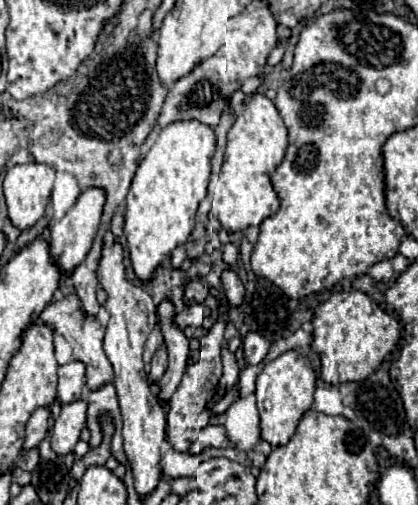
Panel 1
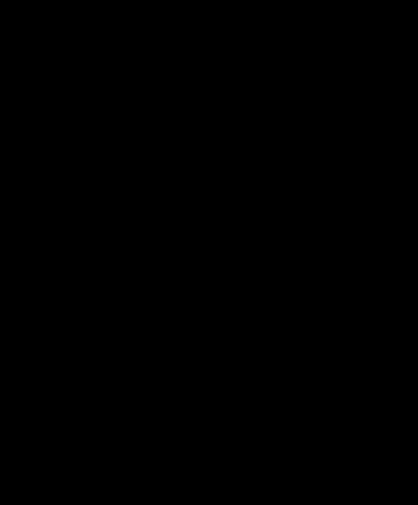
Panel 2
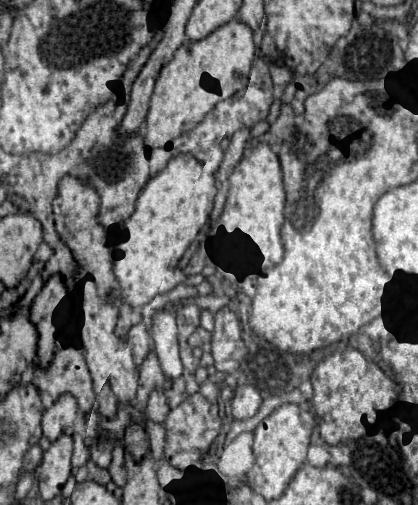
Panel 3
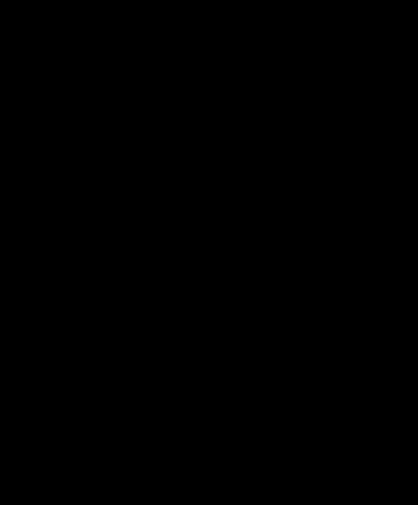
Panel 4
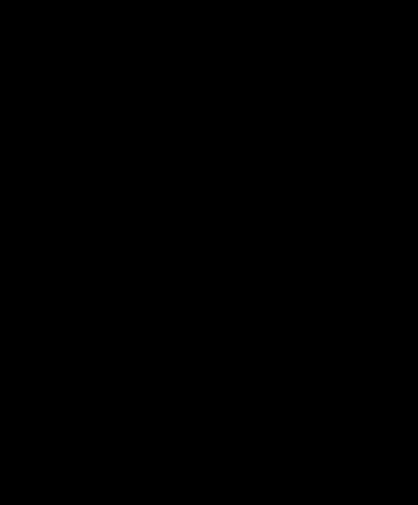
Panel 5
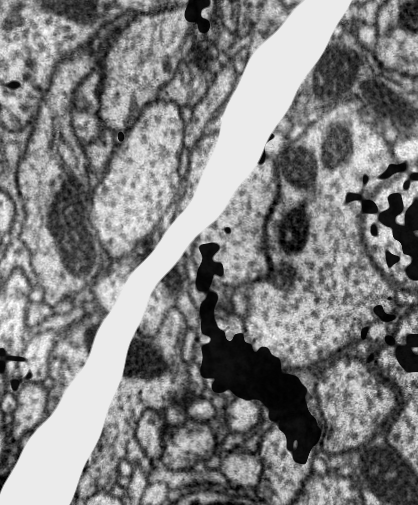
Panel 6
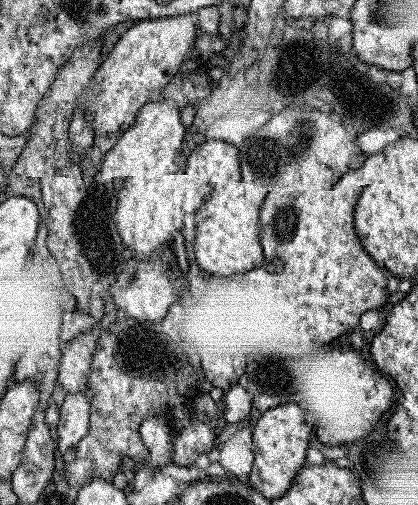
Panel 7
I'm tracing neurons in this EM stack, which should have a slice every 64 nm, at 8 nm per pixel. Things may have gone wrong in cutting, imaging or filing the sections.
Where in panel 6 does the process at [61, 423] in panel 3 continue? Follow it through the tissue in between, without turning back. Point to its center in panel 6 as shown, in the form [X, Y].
[33, 363]

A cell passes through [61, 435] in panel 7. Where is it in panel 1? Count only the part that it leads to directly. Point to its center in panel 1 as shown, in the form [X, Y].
[66, 435]

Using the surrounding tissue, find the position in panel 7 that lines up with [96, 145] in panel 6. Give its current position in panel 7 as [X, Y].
[91, 149]

